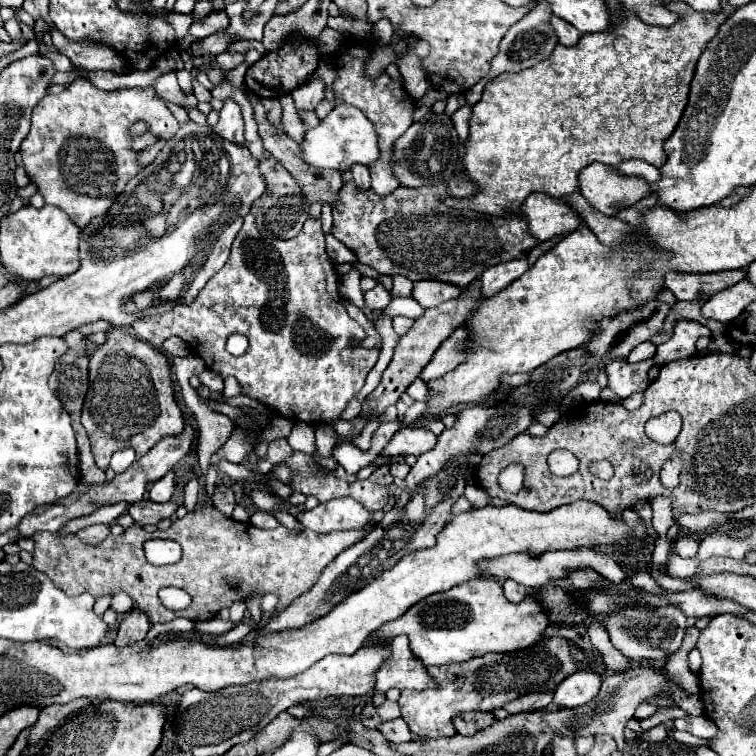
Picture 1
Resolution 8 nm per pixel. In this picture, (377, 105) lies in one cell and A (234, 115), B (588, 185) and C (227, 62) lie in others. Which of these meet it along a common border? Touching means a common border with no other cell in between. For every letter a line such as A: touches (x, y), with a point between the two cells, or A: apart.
A: apart
B: apart
C: apart

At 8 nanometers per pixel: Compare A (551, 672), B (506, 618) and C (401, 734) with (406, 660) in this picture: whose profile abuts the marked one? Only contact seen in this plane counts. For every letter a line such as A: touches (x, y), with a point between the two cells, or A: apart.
A: touches (427, 687)
B: touches (409, 647)
C: apart

